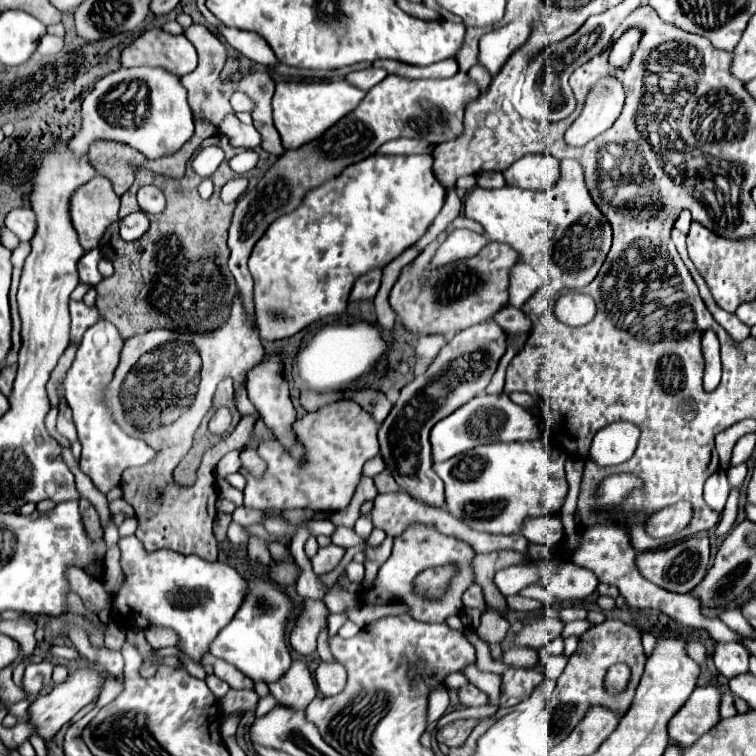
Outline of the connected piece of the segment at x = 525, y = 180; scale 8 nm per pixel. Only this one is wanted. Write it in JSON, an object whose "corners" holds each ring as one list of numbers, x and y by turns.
{"corners":[[527,154,503,172,509,186,545,190,559,180,559,160,547,154]]}

